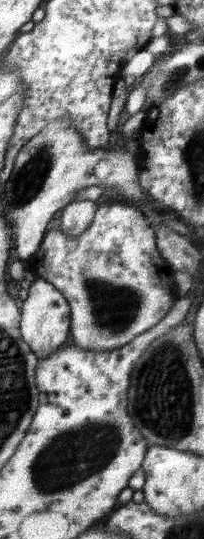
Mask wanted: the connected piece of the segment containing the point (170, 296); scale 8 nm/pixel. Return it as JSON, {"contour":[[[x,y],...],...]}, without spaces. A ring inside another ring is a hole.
{"contour":[[[120,199],[118,203],[114,201],[112,205],[102,205],[102,209],[97,209],[93,224],[77,237],[66,235],[61,228],[52,229],[38,253],[25,260],[36,278],[49,281],[68,299],[72,307],[70,334],[80,349],[101,352],[120,348],[165,320],[179,295],[176,295],[178,289],[172,279],[175,271],[158,251],[157,238],[158,233],[145,213]]]}

